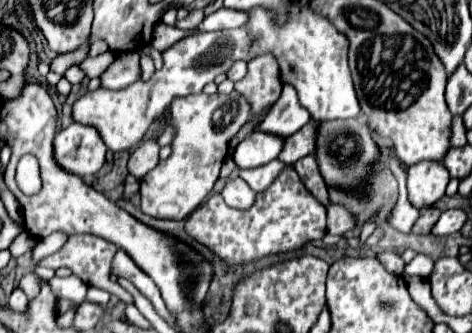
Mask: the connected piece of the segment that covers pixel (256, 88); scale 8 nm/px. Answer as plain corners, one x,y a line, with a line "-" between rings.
260,56
248,62
248,74
244,80
236,82
236,92
240,92
250,104
250,120
272,106
282,92
276,60
272,56

